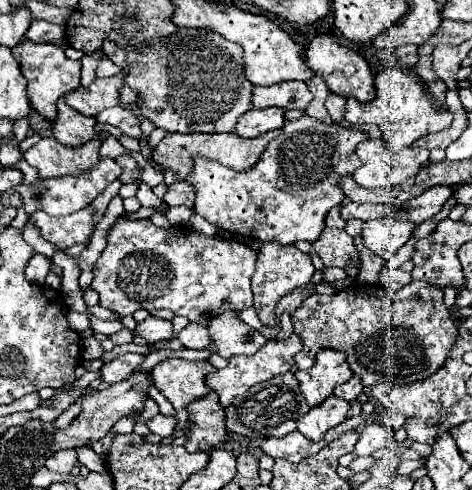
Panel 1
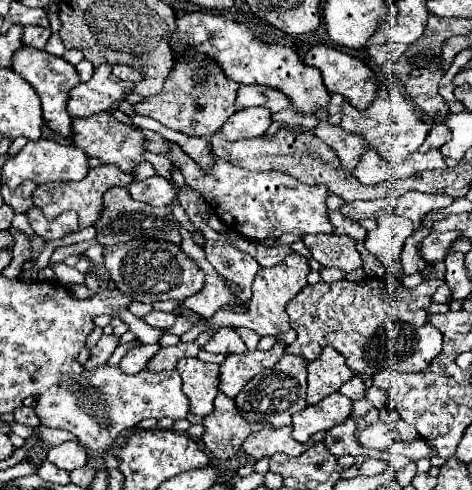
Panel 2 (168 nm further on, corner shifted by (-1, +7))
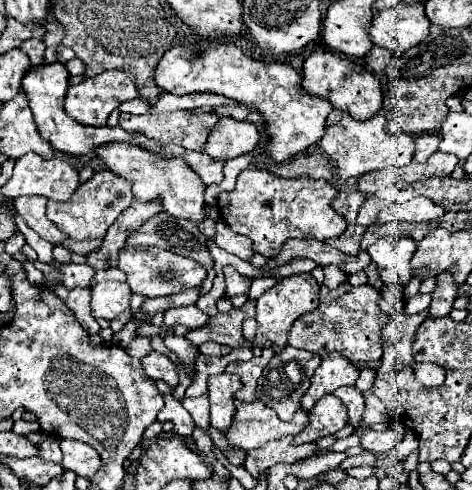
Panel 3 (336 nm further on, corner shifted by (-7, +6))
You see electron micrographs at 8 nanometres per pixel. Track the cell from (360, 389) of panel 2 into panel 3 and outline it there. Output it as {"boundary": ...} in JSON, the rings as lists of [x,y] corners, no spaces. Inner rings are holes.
{"boundary":[[[342,386],[342,388],[334,390],[334,396],[340,398],[342,404],[346,406],[348,424],[352,428],[358,428],[360,422],[362,422],[362,414],[364,414],[364,398],[362,398],[362,394],[354,386]]]}

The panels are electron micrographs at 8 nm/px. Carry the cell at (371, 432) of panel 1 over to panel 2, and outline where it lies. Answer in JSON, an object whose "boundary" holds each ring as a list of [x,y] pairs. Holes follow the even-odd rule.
{"boundary":[[[378,419],[376,423],[364,427],[358,433],[358,441],[366,449],[380,449],[382,451],[398,441],[398,431],[394,427],[390,427],[386,421]]]}

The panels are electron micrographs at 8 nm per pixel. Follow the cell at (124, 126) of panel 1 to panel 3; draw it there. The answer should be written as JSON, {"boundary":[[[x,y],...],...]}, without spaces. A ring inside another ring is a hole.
{"boundary":[[[246,168],[240,172],[236,188],[220,194],[218,210],[234,232],[254,242],[254,252],[274,258],[290,238],[312,238],[320,242],[338,238],[346,230],[346,220],[332,208],[336,196],[338,190],[324,179],[280,178],[272,176],[268,170]]]}

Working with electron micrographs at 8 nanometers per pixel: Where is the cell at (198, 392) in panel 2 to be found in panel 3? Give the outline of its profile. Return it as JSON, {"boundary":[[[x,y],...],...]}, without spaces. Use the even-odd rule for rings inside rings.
{"boundary":[[[222,372],[218,376],[212,376],[208,382],[210,388],[210,424],[218,432],[226,434],[226,430],[232,424],[232,416],[236,414],[234,406],[234,394],[240,390],[240,378]]]}

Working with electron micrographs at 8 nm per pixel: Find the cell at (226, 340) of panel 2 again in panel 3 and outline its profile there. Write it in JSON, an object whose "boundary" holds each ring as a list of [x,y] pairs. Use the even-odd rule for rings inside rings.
{"boundary":[[[204,342],[198,346],[198,350],[200,350],[200,354],[206,354],[206,356],[224,356],[230,352],[228,346],[216,344],[216,342]]]}

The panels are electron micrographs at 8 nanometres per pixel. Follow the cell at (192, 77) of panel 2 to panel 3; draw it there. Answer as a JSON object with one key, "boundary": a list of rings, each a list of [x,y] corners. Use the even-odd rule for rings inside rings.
{"boundary":[[[184,110],[168,114],[120,114],[120,126],[128,132],[140,132],[160,146],[178,144],[186,150],[202,150],[210,130],[218,122],[216,114],[190,114]]]}

